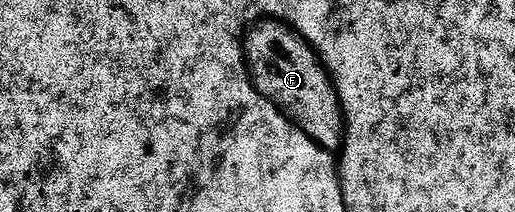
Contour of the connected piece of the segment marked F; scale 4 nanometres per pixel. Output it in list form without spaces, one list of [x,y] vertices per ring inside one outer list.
[[[281,20],[262,21],[266,22],[256,23],[244,34],[244,53],[250,81],[315,144],[325,147],[326,141],[337,143],[344,134],[342,106],[321,58],[293,26]]]

